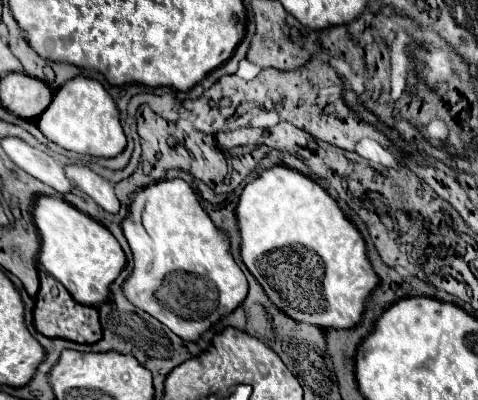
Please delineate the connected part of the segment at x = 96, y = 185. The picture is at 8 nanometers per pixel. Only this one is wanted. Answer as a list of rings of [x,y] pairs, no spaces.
[[[66,165],[66,175],[72,181],[72,187],[90,195],[104,211],[108,213],[118,213],[120,209],[120,201],[114,193],[114,187],[110,181],[106,181],[104,177],[100,177],[98,173],[94,173],[92,169],[84,167],[84,165]]]

